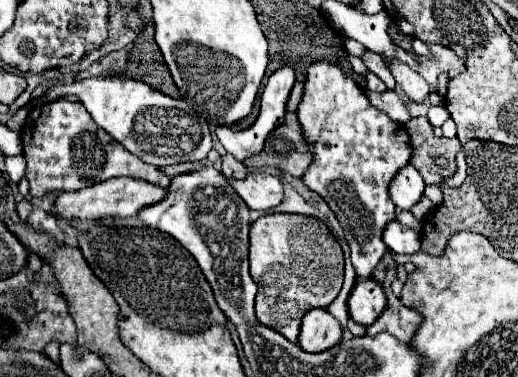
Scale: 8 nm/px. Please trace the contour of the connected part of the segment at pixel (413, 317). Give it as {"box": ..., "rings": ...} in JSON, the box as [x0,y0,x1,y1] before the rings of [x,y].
{"box":[367,265,423,341],"rings":[[[397,265],[386,272],[386,278],[382,286],[384,291],[387,291],[387,297],[389,297],[389,305],[385,309],[385,313],[373,323],[367,327],[367,335],[377,335],[381,331],[387,331],[395,337],[399,337],[399,341],[411,341],[415,331],[419,329],[421,321],[423,321],[423,315],[419,315],[417,311],[405,307],[401,303],[401,299],[397,299],[393,294],[390,284],[395,279],[397,272]]]}

